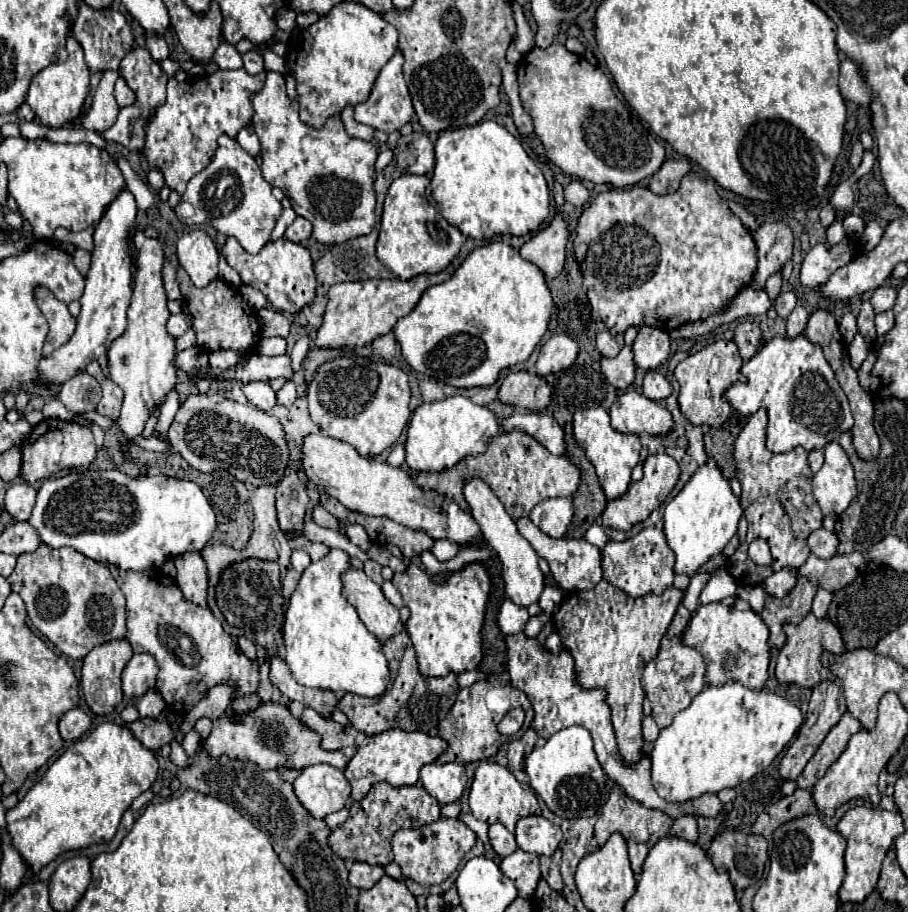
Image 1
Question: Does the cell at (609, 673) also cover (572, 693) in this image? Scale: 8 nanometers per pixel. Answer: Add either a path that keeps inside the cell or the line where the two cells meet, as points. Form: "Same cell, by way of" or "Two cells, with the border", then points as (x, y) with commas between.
Two cells, with the border (565, 651), (568, 651), (574, 657), (577, 681), (580, 686), (587, 689), (599, 688), (607, 691), (608, 697), (606, 702), (610, 706), (615, 733)

